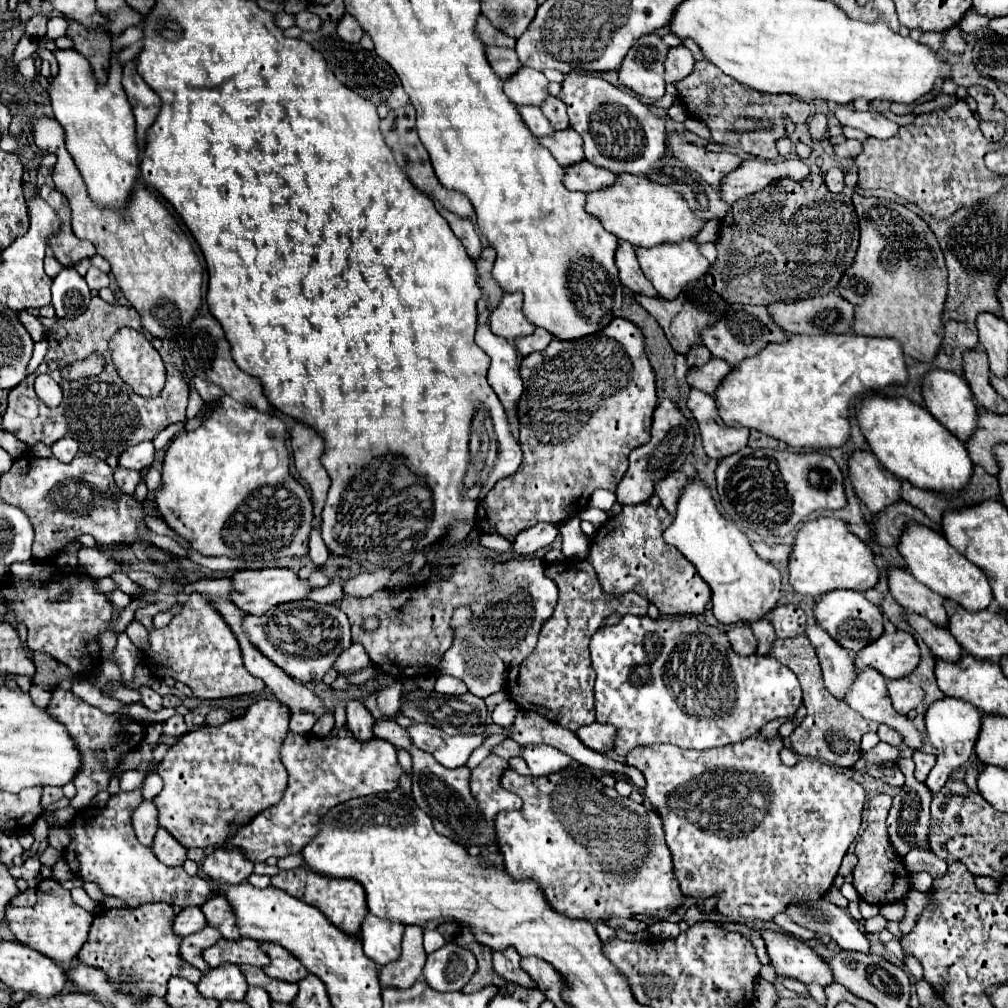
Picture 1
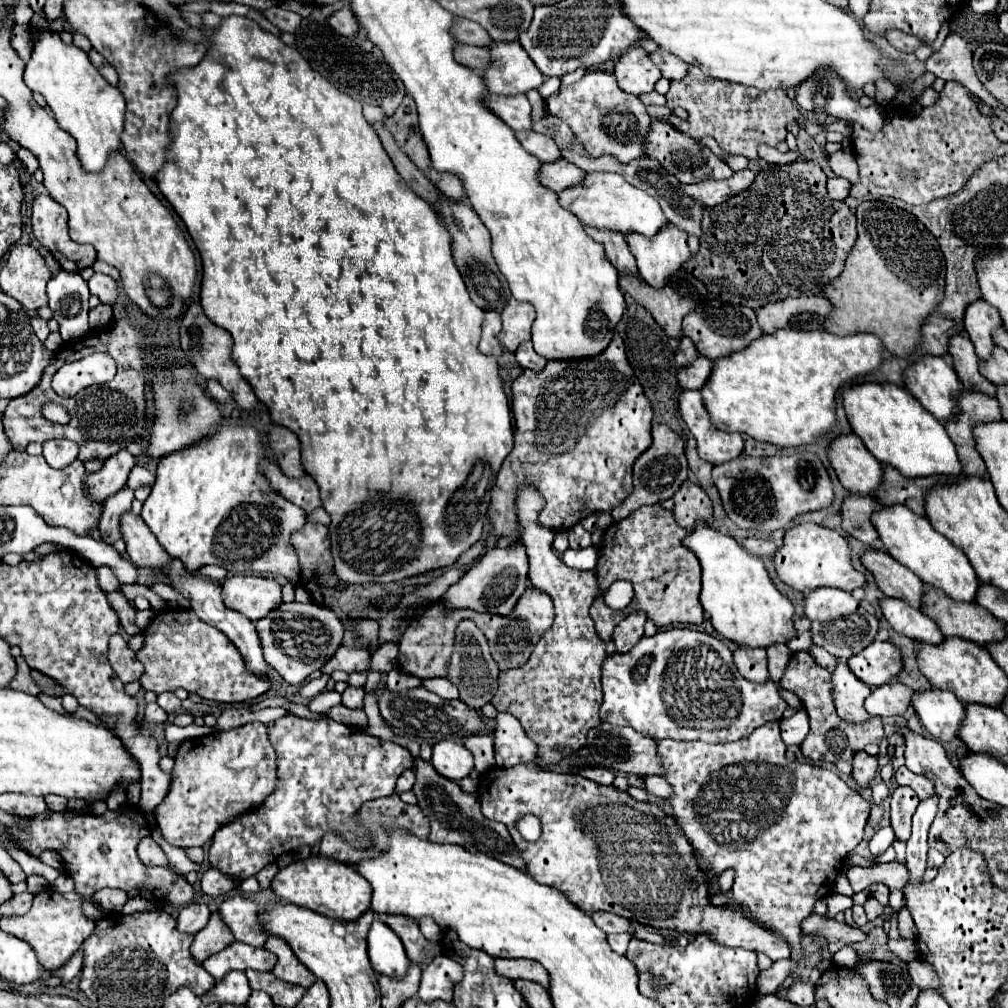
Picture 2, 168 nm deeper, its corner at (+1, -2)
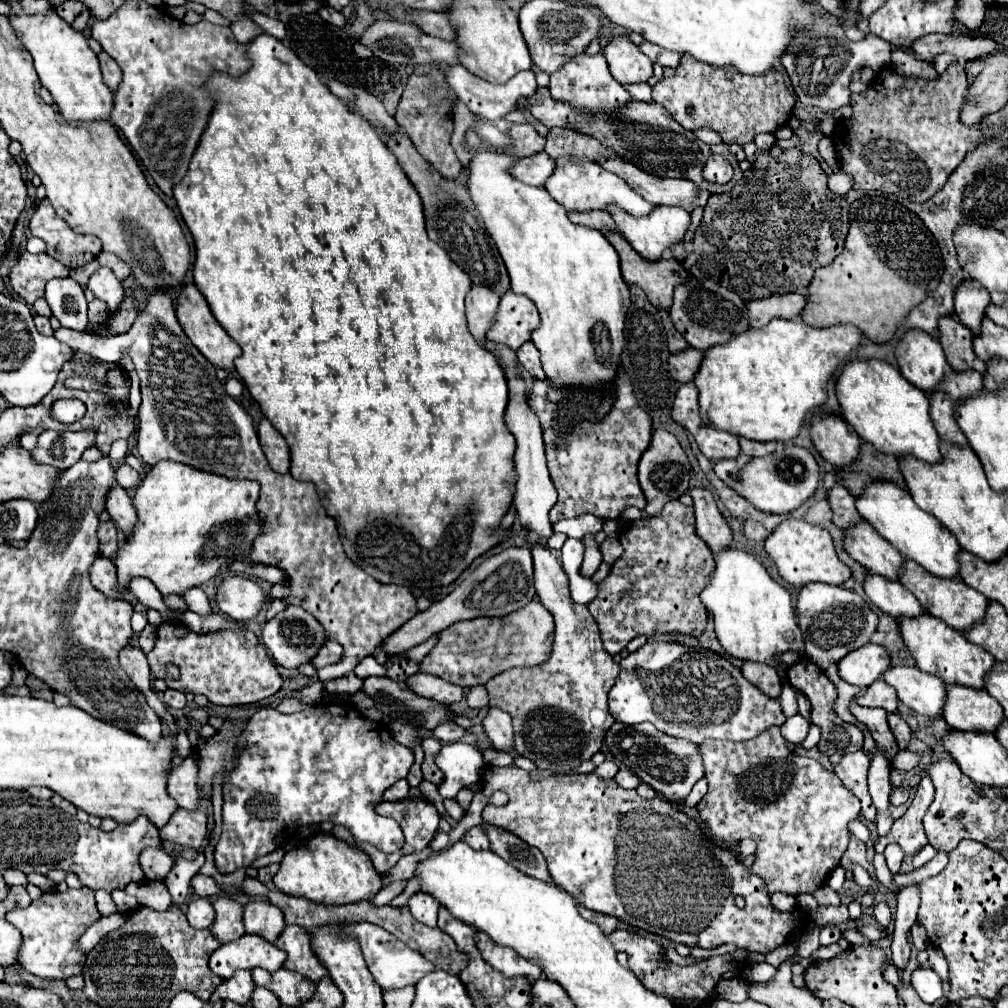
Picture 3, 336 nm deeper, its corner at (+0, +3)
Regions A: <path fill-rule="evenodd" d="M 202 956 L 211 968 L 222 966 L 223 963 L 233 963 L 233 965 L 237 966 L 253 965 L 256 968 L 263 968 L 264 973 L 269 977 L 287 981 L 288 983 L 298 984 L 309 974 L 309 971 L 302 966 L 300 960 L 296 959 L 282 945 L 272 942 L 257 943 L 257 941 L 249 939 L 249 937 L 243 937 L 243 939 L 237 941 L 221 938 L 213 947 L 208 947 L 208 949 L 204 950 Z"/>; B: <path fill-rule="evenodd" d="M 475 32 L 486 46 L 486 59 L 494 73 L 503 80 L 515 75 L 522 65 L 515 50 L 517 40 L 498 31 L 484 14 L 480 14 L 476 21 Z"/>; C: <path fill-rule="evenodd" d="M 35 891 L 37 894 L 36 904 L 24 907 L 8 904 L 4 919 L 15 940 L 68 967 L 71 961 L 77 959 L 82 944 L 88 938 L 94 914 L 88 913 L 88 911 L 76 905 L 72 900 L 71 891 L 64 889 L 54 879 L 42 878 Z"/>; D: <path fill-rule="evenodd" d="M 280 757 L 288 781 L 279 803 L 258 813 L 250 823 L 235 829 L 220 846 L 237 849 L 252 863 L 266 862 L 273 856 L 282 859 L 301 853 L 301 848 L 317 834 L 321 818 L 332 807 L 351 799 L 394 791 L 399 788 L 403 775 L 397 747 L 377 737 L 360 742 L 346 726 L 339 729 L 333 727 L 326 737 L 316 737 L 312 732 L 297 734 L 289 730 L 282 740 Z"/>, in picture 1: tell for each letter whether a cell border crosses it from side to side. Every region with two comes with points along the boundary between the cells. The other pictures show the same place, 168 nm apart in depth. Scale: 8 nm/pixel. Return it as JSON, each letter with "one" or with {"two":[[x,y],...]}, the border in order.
{"A":{"two":[[258,943],[260,949],[270,959],[270,962],[263,968]]},"B":{"two":[[486,46],[494,45],[514,48]]},"C":"one","D":"one"}

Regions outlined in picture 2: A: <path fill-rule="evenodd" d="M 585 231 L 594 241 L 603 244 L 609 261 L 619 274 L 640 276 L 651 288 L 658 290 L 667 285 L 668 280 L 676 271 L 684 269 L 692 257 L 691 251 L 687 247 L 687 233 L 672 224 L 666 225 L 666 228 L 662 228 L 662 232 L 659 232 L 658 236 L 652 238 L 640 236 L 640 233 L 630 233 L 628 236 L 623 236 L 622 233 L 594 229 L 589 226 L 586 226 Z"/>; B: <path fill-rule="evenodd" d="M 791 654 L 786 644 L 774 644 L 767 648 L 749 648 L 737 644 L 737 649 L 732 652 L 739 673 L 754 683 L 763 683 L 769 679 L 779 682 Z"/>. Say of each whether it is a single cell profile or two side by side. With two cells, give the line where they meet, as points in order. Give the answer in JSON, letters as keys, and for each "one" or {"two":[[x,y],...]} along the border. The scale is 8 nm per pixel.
{"A":{"two":[[625,236],[624,238],[630,253],[634,257],[639,275]]},"B":{"two":[[766,648],[767,672],[770,678]]}}

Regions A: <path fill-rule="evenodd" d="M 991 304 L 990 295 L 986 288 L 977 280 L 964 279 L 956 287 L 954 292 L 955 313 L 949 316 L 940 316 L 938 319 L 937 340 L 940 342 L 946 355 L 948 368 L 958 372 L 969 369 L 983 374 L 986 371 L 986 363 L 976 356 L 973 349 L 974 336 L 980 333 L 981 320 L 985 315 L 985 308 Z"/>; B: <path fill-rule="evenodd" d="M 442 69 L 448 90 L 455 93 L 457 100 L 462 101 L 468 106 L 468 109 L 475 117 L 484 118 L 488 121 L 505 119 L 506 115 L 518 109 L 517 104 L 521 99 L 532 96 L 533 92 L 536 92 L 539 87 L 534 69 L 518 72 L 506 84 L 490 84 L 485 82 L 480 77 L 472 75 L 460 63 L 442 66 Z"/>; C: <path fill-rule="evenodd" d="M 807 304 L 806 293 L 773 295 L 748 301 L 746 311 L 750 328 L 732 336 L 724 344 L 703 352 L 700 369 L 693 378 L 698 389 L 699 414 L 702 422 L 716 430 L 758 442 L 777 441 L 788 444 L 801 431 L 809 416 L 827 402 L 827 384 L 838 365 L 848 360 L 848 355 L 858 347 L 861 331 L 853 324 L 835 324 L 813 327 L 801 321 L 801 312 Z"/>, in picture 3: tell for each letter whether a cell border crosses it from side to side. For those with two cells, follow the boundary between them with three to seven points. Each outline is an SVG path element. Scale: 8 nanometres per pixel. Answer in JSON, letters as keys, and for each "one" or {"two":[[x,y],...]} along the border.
{"A":{"two":[[954,313],[964,324],[975,334]]},"B":"one","C":{"two":[[800,319],[795,318],[792,320],[784,317],[774,317],[762,327],[750,327]]}}

